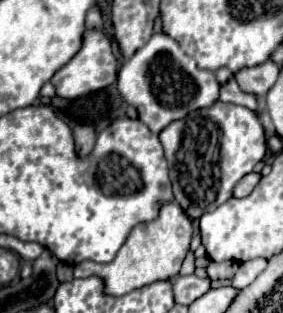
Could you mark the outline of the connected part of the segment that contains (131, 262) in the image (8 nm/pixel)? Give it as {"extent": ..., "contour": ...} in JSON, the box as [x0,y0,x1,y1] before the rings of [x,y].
{"extent":[74,201,192,295],"contour":[[[166,201],[160,207],[160,213],[154,221],[142,223],[132,229],[124,245],[120,247],[116,259],[106,265],[98,265],[94,261],[82,261],[74,267],[74,277],[90,277],[98,275],[106,281],[106,293],[108,295],[126,295],[134,289],[140,289],[144,285],[150,285],[160,279],[170,279],[178,275],[180,265],[188,253],[192,239],[192,221],[190,217],[176,205],[176,201]]]}

